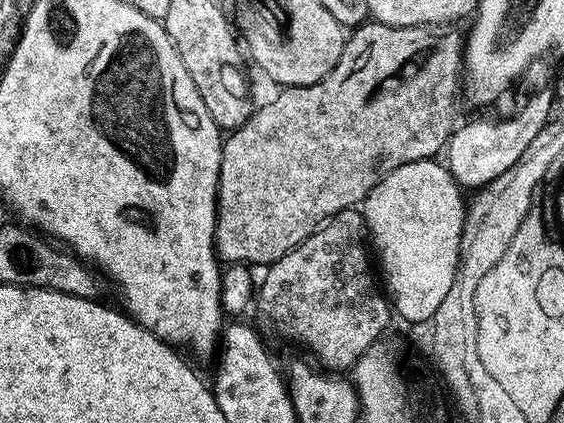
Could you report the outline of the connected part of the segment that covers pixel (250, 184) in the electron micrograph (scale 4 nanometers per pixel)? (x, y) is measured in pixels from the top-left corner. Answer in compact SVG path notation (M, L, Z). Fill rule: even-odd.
M366 20L356 27L346 37L343 56L319 80L310 86L287 86L274 96L270 102L265 102L254 109L248 120L232 131L221 143L221 167L219 168L219 184L217 185L217 219L215 220L215 244L217 245L217 256L222 263L246 263L262 262L268 264L287 256L291 248L303 244L307 236L316 232L318 226L324 226L330 218L334 218L341 210L352 210L360 207L364 203L365 197L395 168L403 164L418 162L424 158L433 158L440 155L440 148L435 148L433 142L427 140L427 86L437 86L437 76L441 72L453 74L455 68L463 68L463 34L457 28L449 28L442 32L437 28L428 26L408 26L399 28L398 26L388 26L382 22Z

